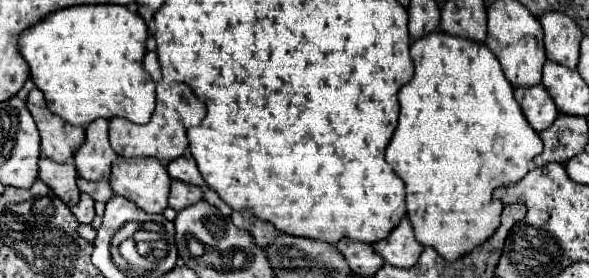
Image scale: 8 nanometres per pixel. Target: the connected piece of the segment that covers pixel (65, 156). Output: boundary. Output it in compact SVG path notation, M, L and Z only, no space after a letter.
M33 89L29 93L27 109L31 111L41 135L41 153L57 163L73 161L79 143L83 143L85 139L85 129L69 125L57 115L53 115L47 109L47 103L39 89Z

